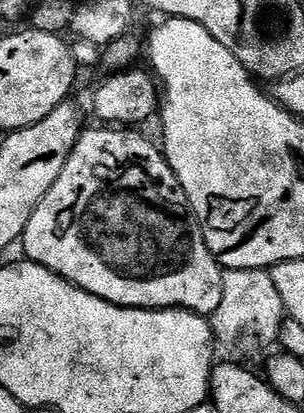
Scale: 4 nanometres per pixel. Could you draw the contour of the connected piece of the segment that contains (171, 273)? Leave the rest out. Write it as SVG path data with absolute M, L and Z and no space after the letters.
M95 126L74 146L58 182L38 202L22 237L23 255L49 268L75 288L123 308L182 308L211 317L222 302L225 269L212 257L167 158L140 130Z

